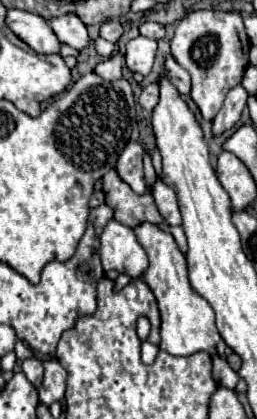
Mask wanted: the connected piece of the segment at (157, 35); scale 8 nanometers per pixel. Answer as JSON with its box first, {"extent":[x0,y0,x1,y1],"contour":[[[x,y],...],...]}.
{"extent":[138,21,166,41],"contour":[[[144,21],[138,29],[140,29],[140,35],[142,35],[142,37],[154,39],[154,41],[162,39],[162,37],[164,37],[164,33],[166,33],[164,25],[162,25],[162,23],[154,23],[154,21]]]}

